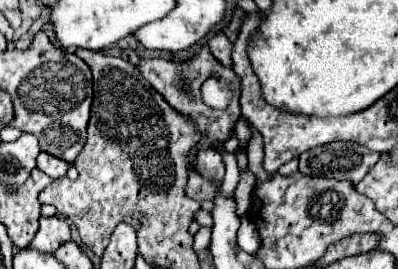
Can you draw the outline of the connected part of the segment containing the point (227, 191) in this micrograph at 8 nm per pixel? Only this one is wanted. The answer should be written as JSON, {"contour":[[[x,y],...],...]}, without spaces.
{"contour":[[[221,152],[224,163],[225,163],[225,176],[222,185],[222,191],[225,197],[233,198],[234,191],[240,180],[240,171],[238,162],[234,154],[228,152]]]}

